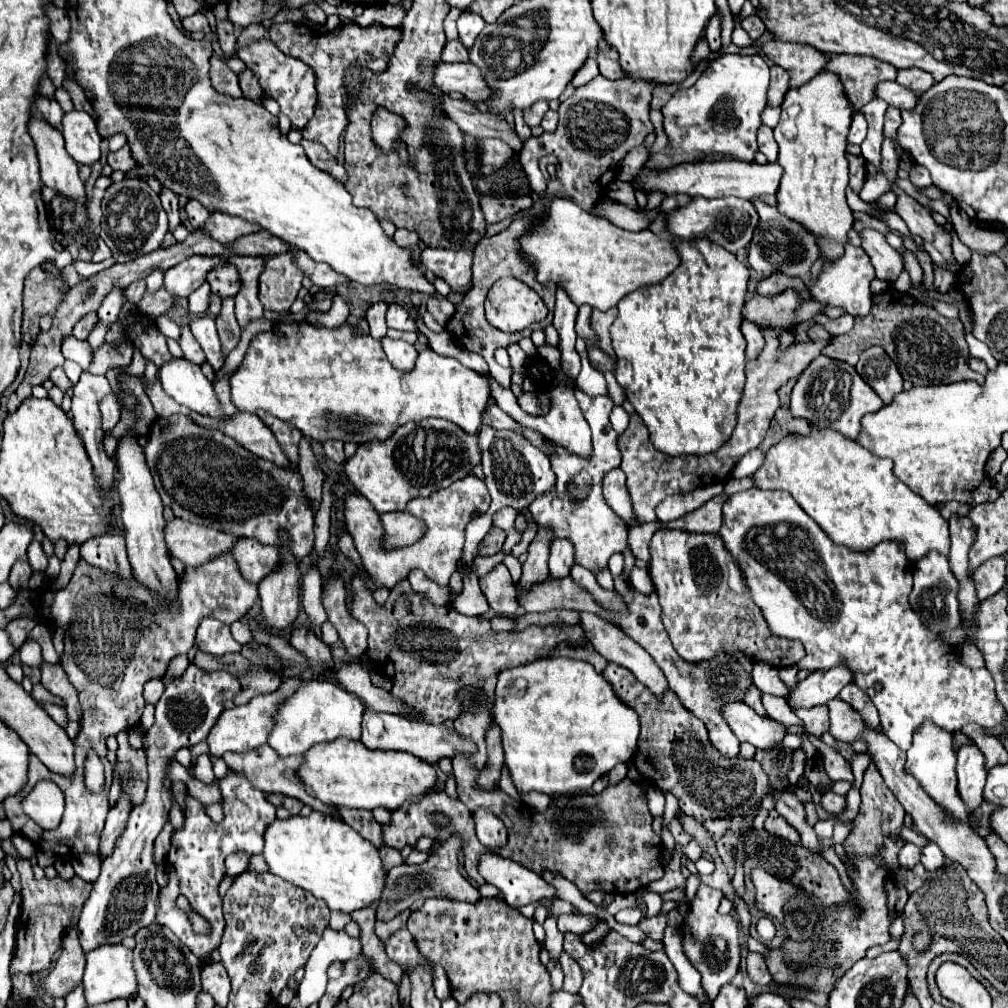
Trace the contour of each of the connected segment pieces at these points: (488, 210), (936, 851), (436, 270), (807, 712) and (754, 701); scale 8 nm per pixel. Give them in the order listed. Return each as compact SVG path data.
M530 195L509 198L499 196L480 196L480 206L484 214L486 225L498 223L518 212L531 209L534 201Z
M928 843L922 849L920 861L926 867L926 871L936 871L936 869L940 869L940 865L944 865L944 855L942 855L942 851L940 851L940 847L936 843Z
M426 247L422 251L422 261L428 271L442 277L452 291L466 293L472 277L472 249L440 249Z
M818 705L810 709L798 709L796 715L804 721L806 731L812 733L814 737L820 737L824 731L828 731L828 707Z
M754 687L754 689L750 689L750 693L748 693L748 697L744 697L744 701L758 713L758 715L766 715L766 709L764 709L764 705L762 705L762 693Z

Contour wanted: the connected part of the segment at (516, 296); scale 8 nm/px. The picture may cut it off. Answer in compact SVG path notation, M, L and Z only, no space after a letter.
M514 277L500 279L486 297L486 319L492 327L512 333L546 317L540 295Z

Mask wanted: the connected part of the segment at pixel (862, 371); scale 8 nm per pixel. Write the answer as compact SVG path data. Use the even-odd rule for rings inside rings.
M880 347L866 349L854 365L858 375L876 391L876 395L888 405L894 395L902 391L902 377L892 365L892 359Z

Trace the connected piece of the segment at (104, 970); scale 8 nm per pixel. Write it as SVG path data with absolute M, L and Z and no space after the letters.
M102 945L100 949L86 953L86 973L82 985L84 985L84 997L88 1005L132 997L138 991L138 979L132 967L132 949L124 945Z

